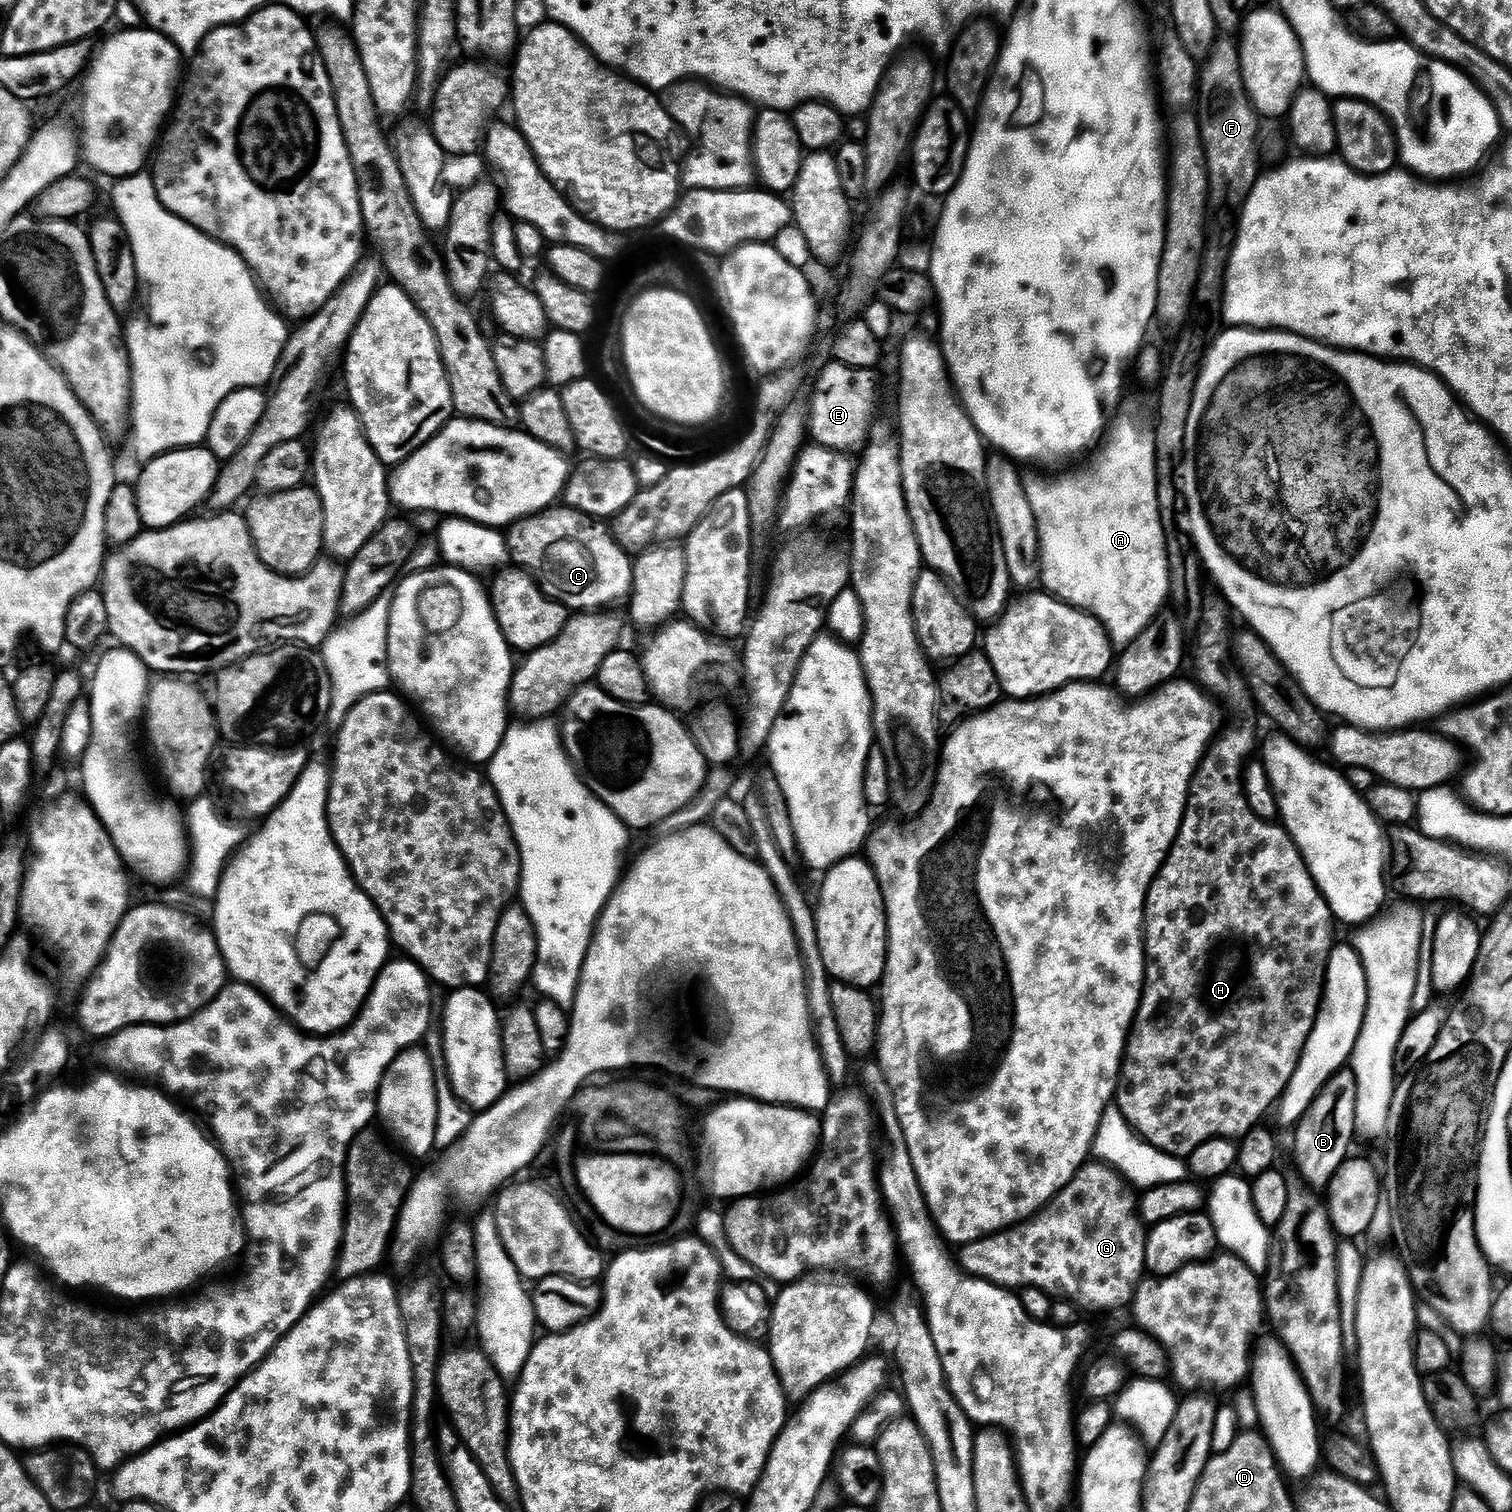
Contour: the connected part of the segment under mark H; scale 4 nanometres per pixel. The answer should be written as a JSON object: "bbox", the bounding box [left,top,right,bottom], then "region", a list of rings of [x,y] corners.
{"bbox":[1114,728,1334,1158],"region":[[[1236,728],[1233,732],[1228,732],[1223,736],[1224,733],[1209,747],[1200,760],[1200,766],[1196,769],[1196,774],[1192,777],[1192,784],[1188,787],[1188,807],[1184,809],[1182,826],[1178,830],[1176,841],[1170,850],[1168,860],[1161,866],[1160,872],[1154,878],[1154,882],[1148,891],[1146,906],[1144,907],[1144,954],[1146,957],[1144,966],[1144,994],[1140,997],[1140,1005],[1132,1022],[1132,1030],[1128,1033],[1128,1044],[1124,1047],[1124,1059],[1120,1065],[1120,1083],[1116,1085],[1116,1095],[1114,1097],[1115,1107],[1120,1109],[1120,1112],[1126,1118],[1126,1122],[1136,1131],[1138,1136],[1143,1138],[1150,1146],[1154,1146],[1171,1156],[1179,1156],[1181,1158],[1188,1157],[1194,1150],[1198,1150],[1198,1146],[1202,1146],[1202,1142],[1213,1140],[1215,1136],[1223,1136],[1225,1138],[1245,1136],[1251,1128],[1257,1127],[1263,1121],[1260,1119],[1268,1111],[1271,1113],[1277,1107],[1280,1095],[1286,1090],[1290,1078],[1294,1078],[1294,1070],[1298,1066],[1302,1050],[1310,1038],[1310,1030],[1314,1030],[1316,1015],[1320,1012],[1320,1001],[1324,998],[1324,975],[1328,969],[1328,959],[1334,947],[1334,939],[1332,940],[1334,917],[1328,905],[1328,899],[1320,893],[1320,888],[1314,882],[1314,878],[1310,874],[1310,870],[1306,866],[1298,846],[1292,841],[1292,835],[1286,831],[1283,823],[1258,818],[1258,814],[1254,810],[1250,810],[1250,806],[1244,797],[1242,773],[1246,761],[1253,755],[1252,747],[1256,744],[1255,734],[1248,728]]]}

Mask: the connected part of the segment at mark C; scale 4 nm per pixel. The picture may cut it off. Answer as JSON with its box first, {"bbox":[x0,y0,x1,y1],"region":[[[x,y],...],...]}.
{"bbox":[506,506,633,614],"region":[[[553,506],[534,516],[528,516],[525,520],[517,520],[507,529],[506,539],[511,563],[517,569],[527,572],[545,596],[557,600],[573,613],[596,614],[611,609],[608,607],[619,600],[627,601],[632,595],[633,557],[625,552],[613,529],[594,516],[575,512],[567,506]]]}

